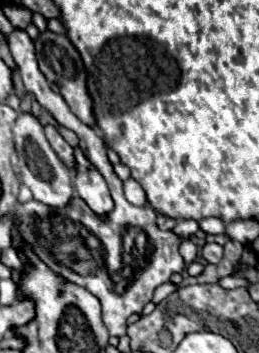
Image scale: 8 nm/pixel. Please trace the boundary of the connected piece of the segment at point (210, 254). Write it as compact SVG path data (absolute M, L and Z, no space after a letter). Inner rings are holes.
M207 242L201 250L201 256L209 262L209 264L217 264L223 258L223 248L217 242Z

